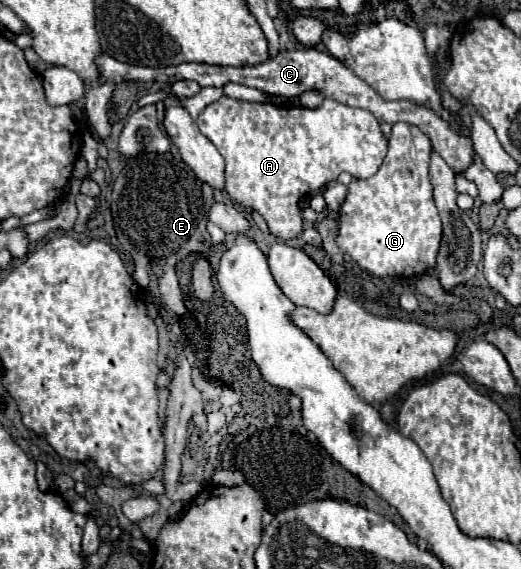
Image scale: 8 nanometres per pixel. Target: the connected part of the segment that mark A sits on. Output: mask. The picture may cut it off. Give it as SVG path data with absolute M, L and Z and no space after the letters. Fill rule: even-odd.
M222 96L196 118L200 132L218 148L226 160L224 190L232 202L244 208L258 210L266 220L270 232L280 240L296 238L302 232L300 204L310 194L316 194L328 182L334 182L340 172L350 172L354 178L370 178L378 172L386 158L388 144L380 132L380 124L372 112L352 108L326 98L320 108L286 108L276 104L252 104Z

